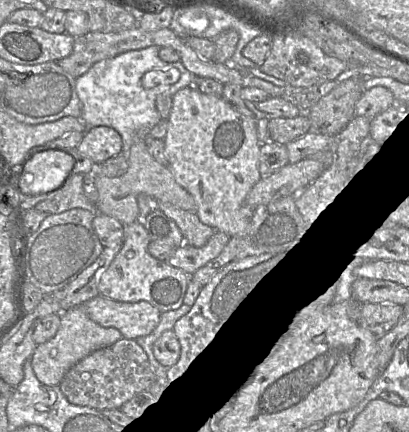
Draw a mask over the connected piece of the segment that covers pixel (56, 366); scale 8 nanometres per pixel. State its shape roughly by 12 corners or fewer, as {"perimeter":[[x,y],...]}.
{"perimeter":[[82,306],[60,315],[56,335],[31,356],[35,376],[59,386],[89,354],[122,339]]}

